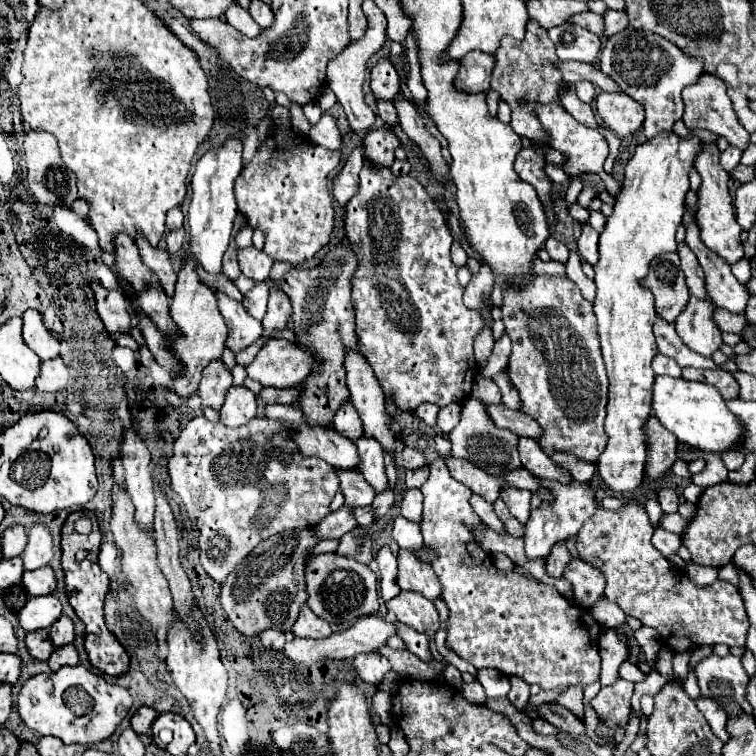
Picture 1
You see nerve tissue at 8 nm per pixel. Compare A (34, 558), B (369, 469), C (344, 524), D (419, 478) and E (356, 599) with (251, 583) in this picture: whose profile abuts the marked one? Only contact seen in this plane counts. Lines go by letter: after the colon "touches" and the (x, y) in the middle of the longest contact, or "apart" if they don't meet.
A: apart
B: apart
C: touches (316, 534)
D: apart
E: touches (305, 583)

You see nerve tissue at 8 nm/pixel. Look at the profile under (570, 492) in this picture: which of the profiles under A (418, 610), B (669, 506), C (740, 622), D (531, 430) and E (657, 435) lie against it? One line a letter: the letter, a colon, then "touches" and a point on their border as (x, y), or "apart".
A: apart
B: apart
C: touches (586, 520)
D: apart
E: apart

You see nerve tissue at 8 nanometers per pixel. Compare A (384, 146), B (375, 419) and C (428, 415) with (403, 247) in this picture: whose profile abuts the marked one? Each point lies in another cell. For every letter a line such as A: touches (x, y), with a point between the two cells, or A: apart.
A: touches (376, 163)
B: touches (373, 371)
C: touches (428, 402)

